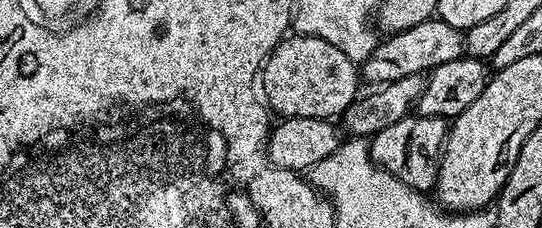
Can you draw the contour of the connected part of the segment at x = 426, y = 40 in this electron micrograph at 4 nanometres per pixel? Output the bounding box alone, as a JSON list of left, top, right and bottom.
[361,19,464,87]

